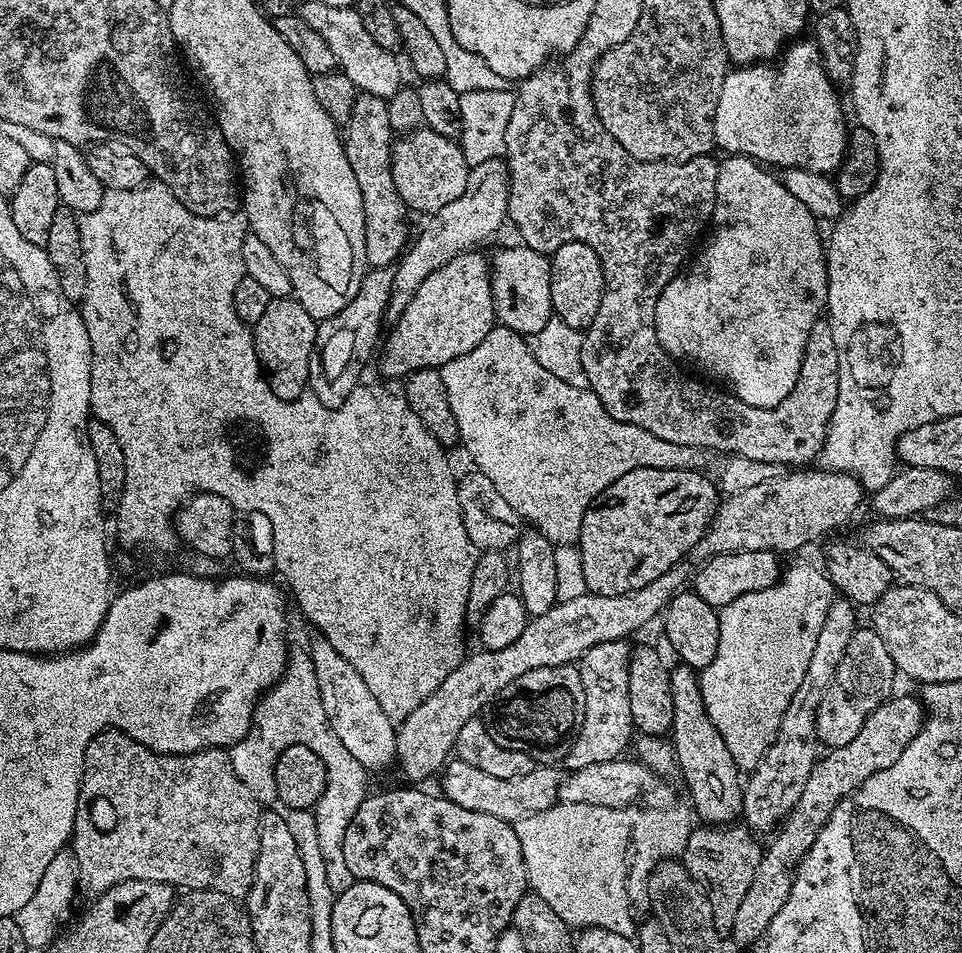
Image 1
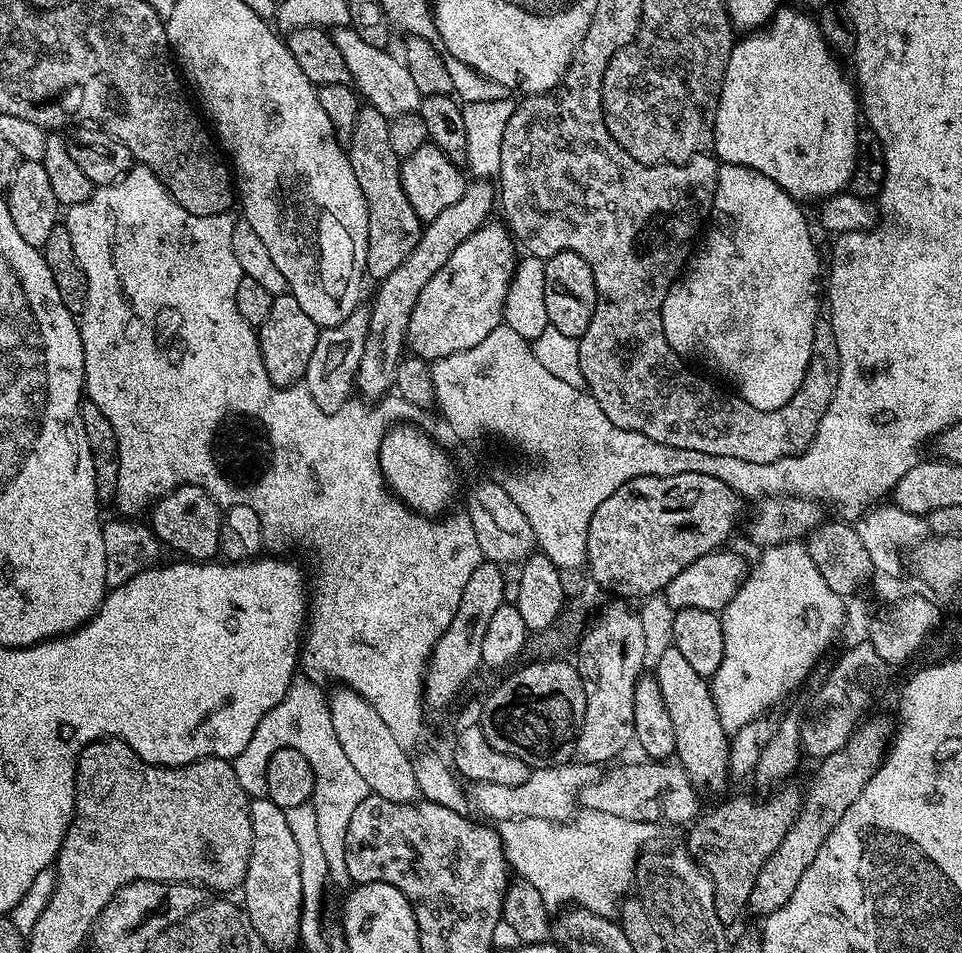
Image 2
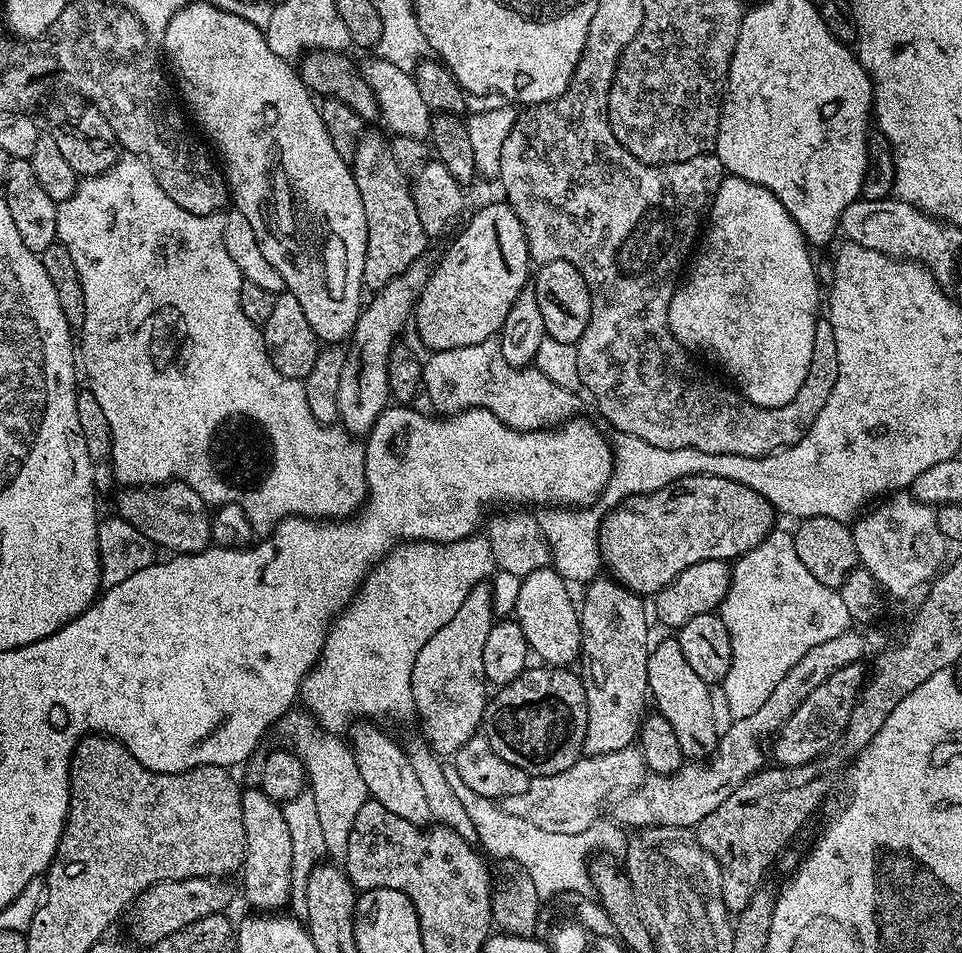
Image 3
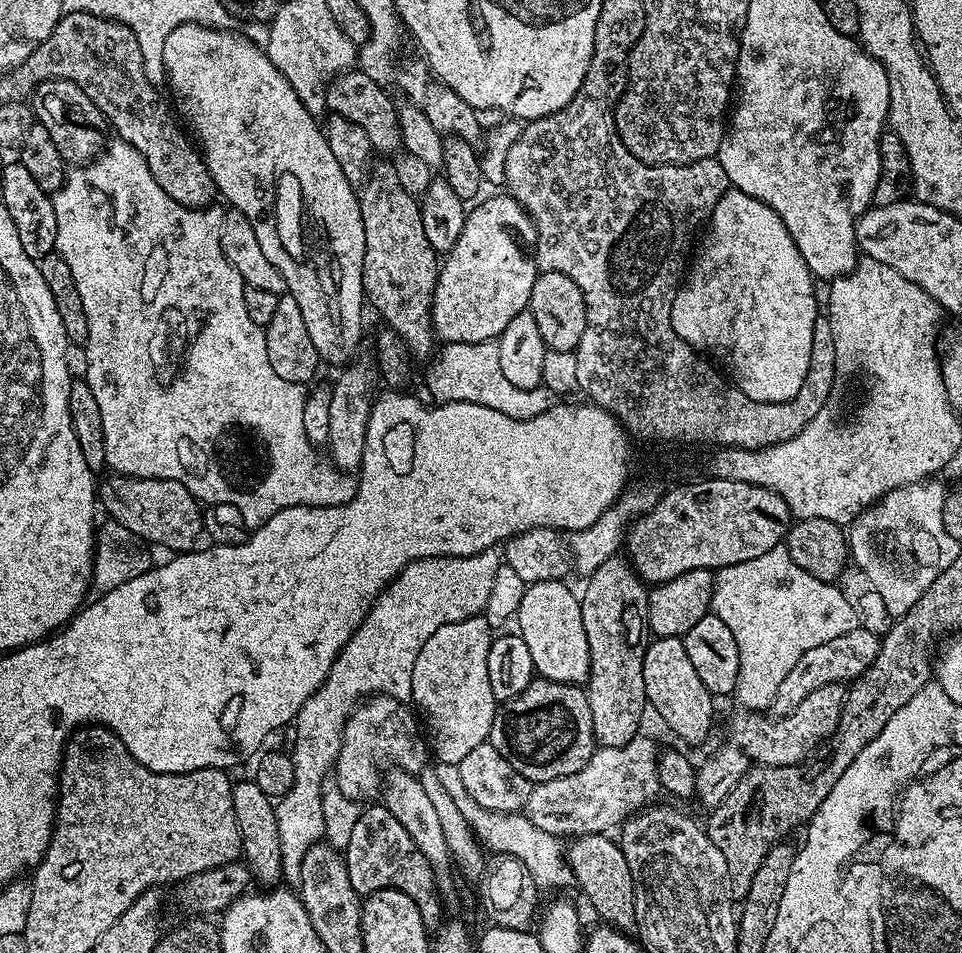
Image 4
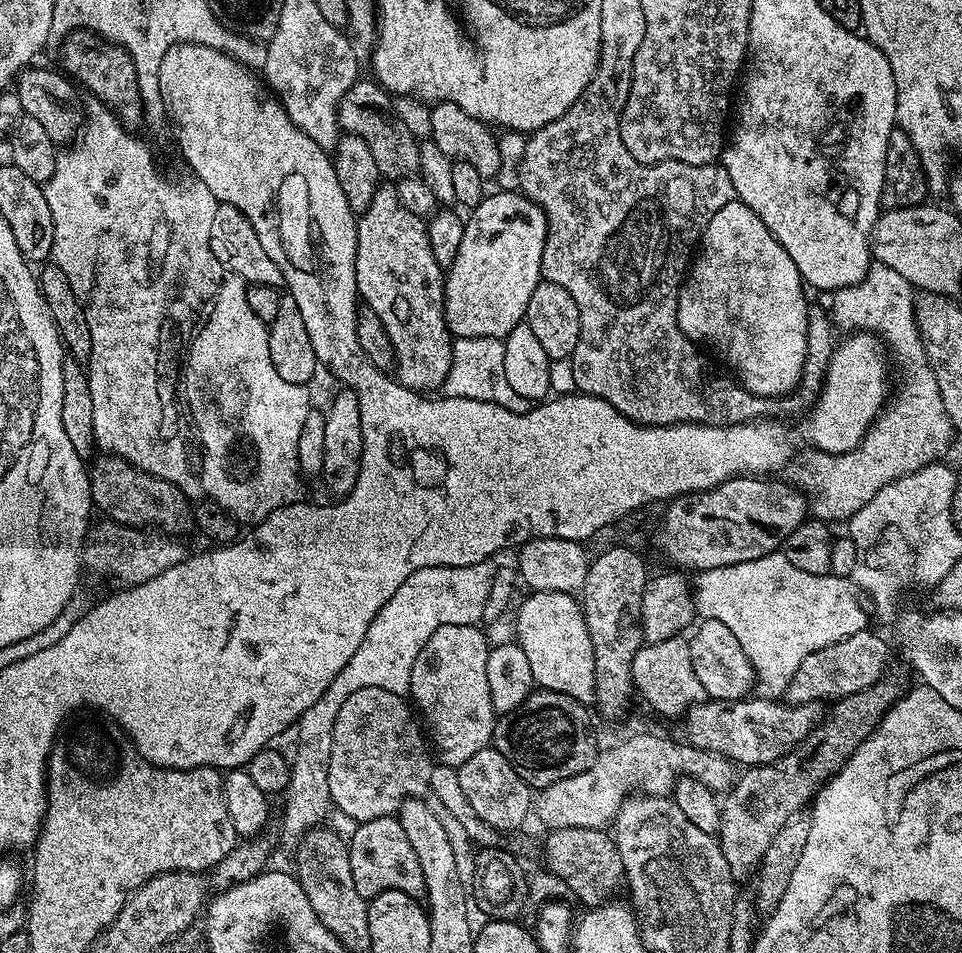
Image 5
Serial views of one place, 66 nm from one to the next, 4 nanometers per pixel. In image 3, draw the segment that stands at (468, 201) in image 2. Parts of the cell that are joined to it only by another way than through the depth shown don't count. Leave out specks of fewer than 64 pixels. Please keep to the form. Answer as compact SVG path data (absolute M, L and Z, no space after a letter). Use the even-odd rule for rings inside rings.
M427 259L415 260L402 274L398 274L386 286L377 289L372 301L367 301L366 306L361 307L360 317L356 325L352 327L350 345L352 352L347 353L344 365L342 366L342 382L338 382L338 402L336 403L336 415L339 423L345 432L353 438L367 437L372 431L374 422L384 413L385 408L390 404L390 393L388 391L388 367L390 366L390 354L392 347L401 339L400 331L409 327L414 316L416 300L420 297L421 290L426 286L428 275L432 273L433 265L427 264Z

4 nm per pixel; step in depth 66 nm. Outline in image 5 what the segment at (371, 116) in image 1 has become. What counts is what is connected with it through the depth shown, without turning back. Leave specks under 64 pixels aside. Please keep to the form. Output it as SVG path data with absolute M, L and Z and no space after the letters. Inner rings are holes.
M380 187L356 221L356 290L359 299L374 310L394 346L395 379L417 394L432 394L435 388L436 391L443 389L446 374L450 374L454 337L444 321L445 275L445 269L434 258L434 250L430 250L427 223L402 206L395 187Z

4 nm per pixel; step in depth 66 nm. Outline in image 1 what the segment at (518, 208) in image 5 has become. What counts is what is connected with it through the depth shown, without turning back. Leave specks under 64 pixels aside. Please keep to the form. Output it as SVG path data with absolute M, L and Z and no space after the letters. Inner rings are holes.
M480 250L463 252L450 258L446 266L434 270L414 290L410 306L391 325L392 333L389 336L387 333L383 341L380 368L386 375L399 378L423 368L441 368L454 358L470 354L496 323L489 257Z

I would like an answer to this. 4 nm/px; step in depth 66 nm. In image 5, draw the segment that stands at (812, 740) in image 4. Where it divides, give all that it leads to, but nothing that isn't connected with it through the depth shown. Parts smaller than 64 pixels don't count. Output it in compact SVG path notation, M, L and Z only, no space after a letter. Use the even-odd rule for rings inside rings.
M759 698L731 702L708 700L688 709L682 720L683 739L694 748L718 752L737 765L744 764L740 766L774 764L812 733L816 725L821 723L825 712L825 705L820 702L789 706L780 700Z

